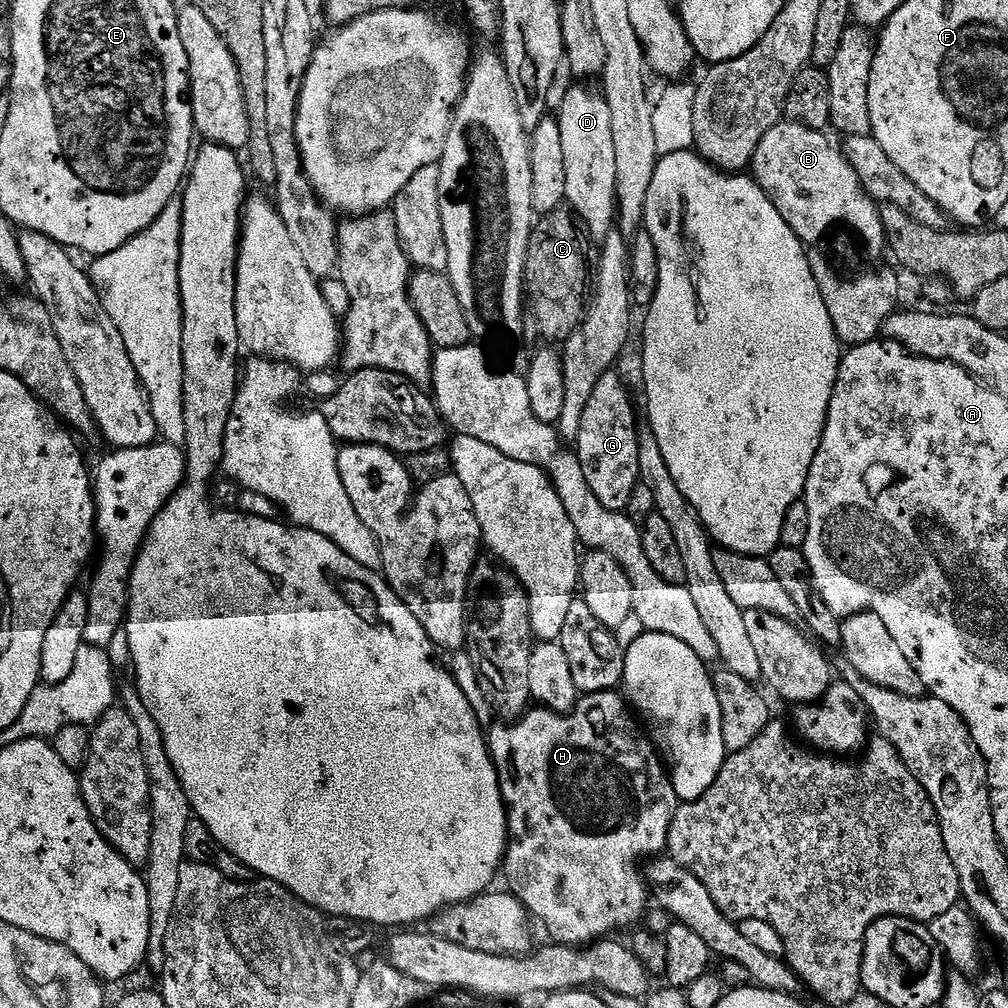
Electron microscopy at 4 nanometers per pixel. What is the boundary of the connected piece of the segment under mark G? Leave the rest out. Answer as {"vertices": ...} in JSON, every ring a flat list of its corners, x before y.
{"vertices":[[607,372,598,386,594,386,594,394,590,394,590,402,586,402,580,430,575,433,574,440,578,444,576,448,580,461,584,464,584,471,588,474,590,490,594,490,595,496,608,508,624,510,628,507,628,499,631,498,635,483,642,477,639,454,641,429,636,428,636,408,632,405,632,396,618,372]]}

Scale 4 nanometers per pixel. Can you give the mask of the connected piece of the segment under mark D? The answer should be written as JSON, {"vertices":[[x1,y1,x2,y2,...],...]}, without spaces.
{"vertices":[[572,88,558,111,562,130,562,156,566,166,565,201,577,215,584,217,596,234,613,231,618,216,616,179,618,162,614,154,614,118,607,99,588,88]]}

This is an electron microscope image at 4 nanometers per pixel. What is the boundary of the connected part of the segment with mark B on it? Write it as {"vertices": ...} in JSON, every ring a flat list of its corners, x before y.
{"vertices":[[796,118,781,119,773,128,766,130,762,142,758,142,758,150,750,165,751,175,767,189,784,213,788,225,796,231,797,238,804,241,805,245,812,246,815,240,823,238,824,231,831,224,841,220,848,227,849,233,838,233,837,242,844,248,853,248,854,251,861,252,868,260,876,260,880,251,885,251,886,248,886,233,880,217,880,208,868,197,869,189,856,172,855,165,848,160,845,149,841,145,839,148,826,133,819,132,816,128,819,127,809,126]]}

